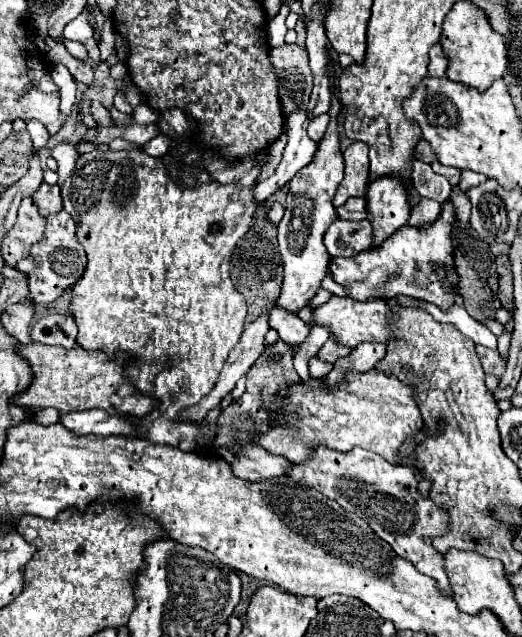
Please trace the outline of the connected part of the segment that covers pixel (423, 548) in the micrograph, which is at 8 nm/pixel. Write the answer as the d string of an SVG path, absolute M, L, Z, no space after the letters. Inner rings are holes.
M318 445L308 461L292 463L292 469L288 473L294 481L314 487L328 499L334 499L336 503L340 503L346 511L352 511L358 517L364 517L364 521L368 521L372 531L378 537L382 537L398 553L398 557L408 559L420 573L432 577L436 581L436 587L444 595L452 597L443 555L430 543L422 541L424 535L428 537L446 535L450 519L448 519L448 513L440 509L432 499L422 497L416 491L418 479L410 467L392 465L384 461L380 455L364 451L360 447L350 449L348 453L340 453L324 445ZM316 459L320 459L318 467L316 467Z

